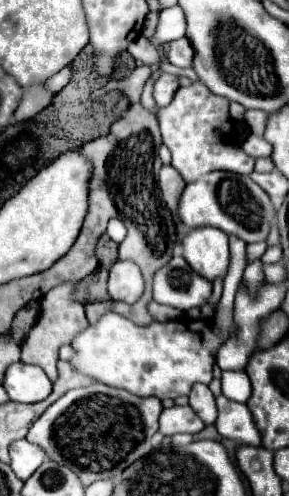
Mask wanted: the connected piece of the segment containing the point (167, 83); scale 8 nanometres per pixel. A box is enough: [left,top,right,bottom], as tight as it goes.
[152,73,178,107]

